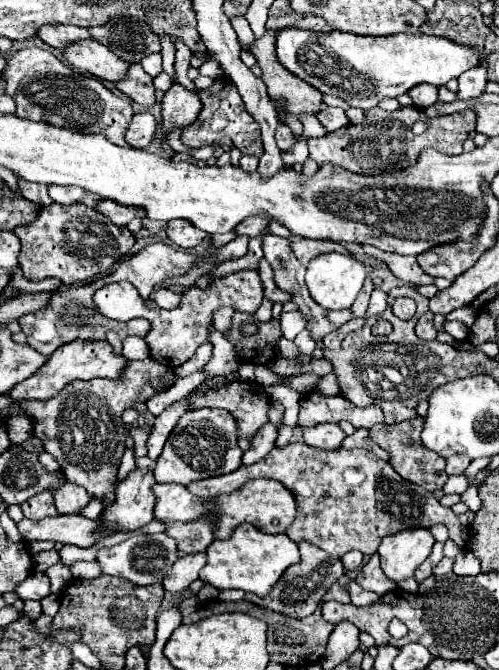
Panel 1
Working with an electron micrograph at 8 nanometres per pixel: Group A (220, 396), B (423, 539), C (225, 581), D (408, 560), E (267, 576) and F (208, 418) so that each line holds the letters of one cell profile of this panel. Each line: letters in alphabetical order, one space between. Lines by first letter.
A
B D
C E
F

